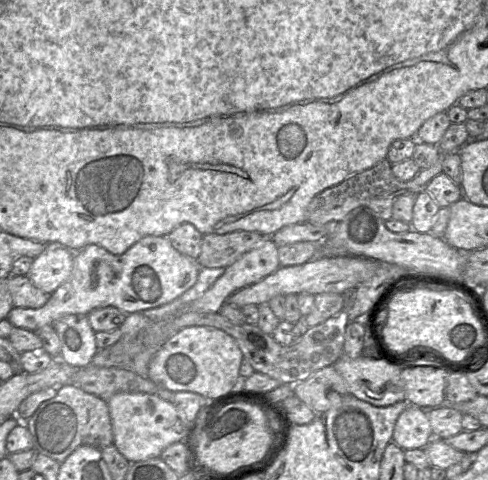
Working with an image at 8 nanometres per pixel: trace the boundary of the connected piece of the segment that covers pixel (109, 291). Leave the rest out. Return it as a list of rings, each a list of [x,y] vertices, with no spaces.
[[[144,236],[122,255],[114,255],[99,245],[89,245],[75,252],[74,266],[70,278],[61,284],[40,308],[13,307],[7,319],[18,328],[36,331],[47,325],[54,325],[61,317],[69,314],[88,315],[92,310],[114,306],[131,314],[157,308],[180,297],[198,280],[200,265],[197,260],[176,250],[166,236]]]

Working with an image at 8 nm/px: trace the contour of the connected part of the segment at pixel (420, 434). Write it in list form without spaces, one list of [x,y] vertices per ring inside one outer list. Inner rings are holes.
[[[409,405],[398,417],[392,441],[403,450],[425,448],[433,439],[427,411]]]

